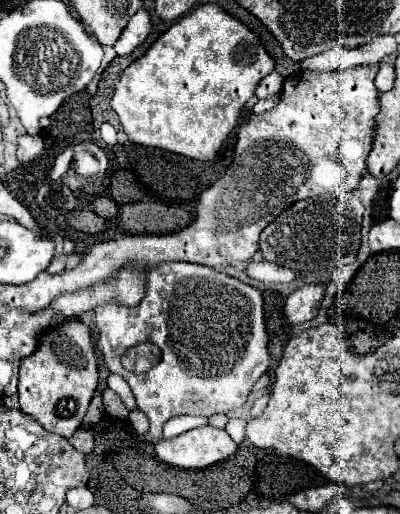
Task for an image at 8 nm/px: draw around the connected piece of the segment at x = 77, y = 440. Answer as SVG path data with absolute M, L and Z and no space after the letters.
M78 428L74 432L72 438L68 438L68 442L80 450L82 454L90 454L92 452L92 446L94 446L94 440L92 440L92 432L90 430L84 430L84 428Z

